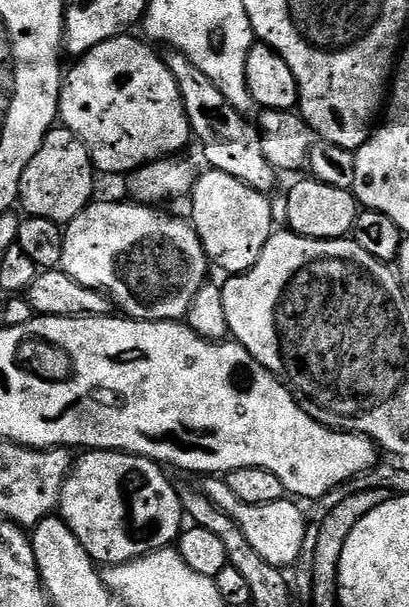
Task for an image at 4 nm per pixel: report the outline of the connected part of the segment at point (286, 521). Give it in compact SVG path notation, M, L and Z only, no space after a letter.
M206 478L201 481L200 487L206 493L206 497L220 510L224 510L244 530L244 538L252 542L252 550L264 558L272 566L283 570L289 569L289 564L294 564L302 556L302 547L307 547L308 532L306 536L306 516L297 508L295 501L283 498L271 504L245 504L228 490L225 479Z

